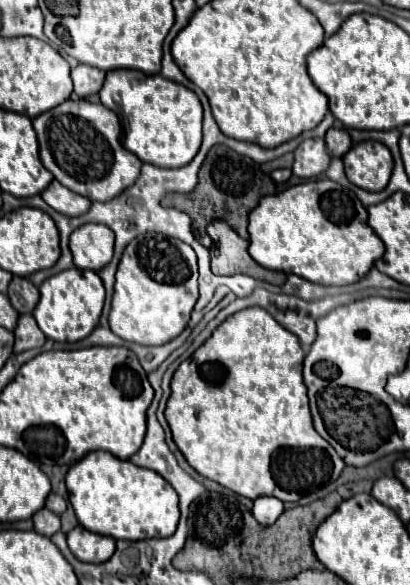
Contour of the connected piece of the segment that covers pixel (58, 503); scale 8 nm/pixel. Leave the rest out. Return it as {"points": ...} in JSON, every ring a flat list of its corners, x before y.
{"points":[[49,493,47,501,45,501,45,507,47,507,49,511,55,511,57,515,61,515,61,513,67,509,67,503,65,503,63,497,59,497,59,495,55,495,55,493]]}

